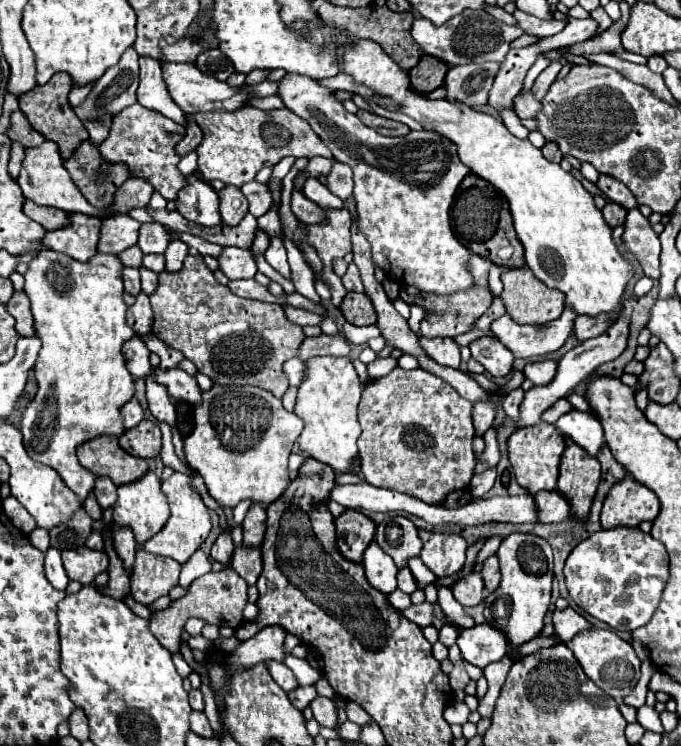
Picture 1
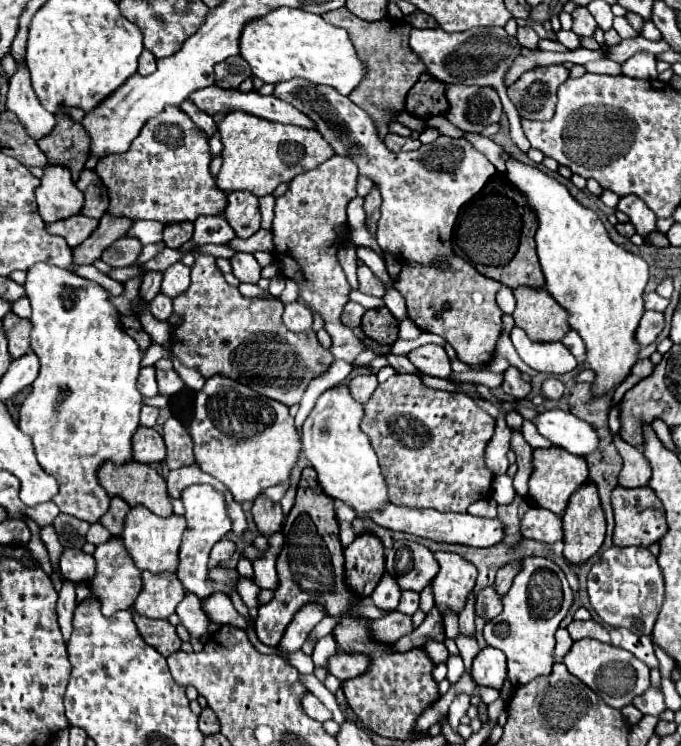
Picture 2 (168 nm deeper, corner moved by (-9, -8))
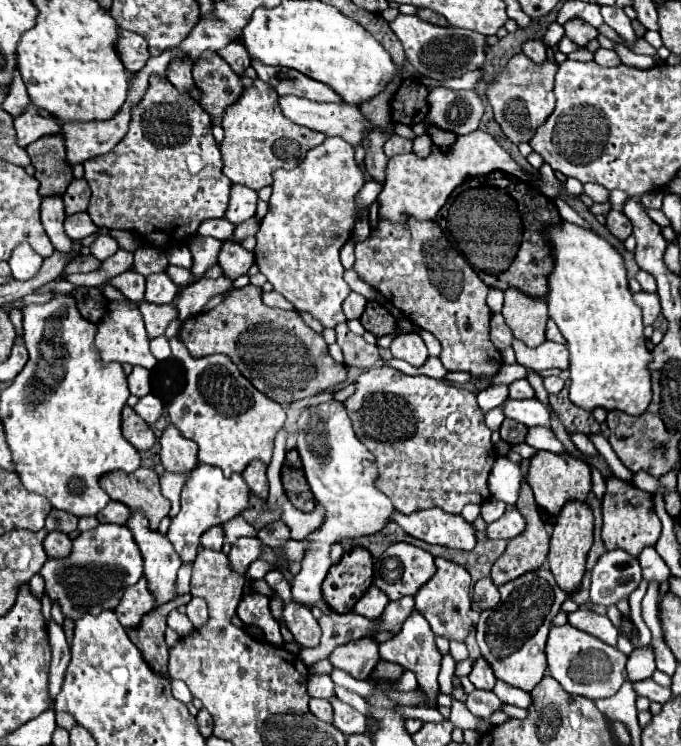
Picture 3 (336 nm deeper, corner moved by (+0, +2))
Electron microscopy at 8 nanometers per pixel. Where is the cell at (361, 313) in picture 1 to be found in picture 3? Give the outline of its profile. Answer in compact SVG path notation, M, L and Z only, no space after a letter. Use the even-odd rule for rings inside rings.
M368 302L366 312L360 316L360 324L372 332L376 338L392 334L396 330L396 318L388 308L378 302Z

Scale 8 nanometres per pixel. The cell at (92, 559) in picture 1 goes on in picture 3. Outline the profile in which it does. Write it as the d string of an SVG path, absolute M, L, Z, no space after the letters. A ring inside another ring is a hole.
M50 532L44 540L44 552L48 558L62 558L68 556L72 548L72 540L64 532Z

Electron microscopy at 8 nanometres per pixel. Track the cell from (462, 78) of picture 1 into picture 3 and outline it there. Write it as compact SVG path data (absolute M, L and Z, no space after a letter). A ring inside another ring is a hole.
M432 88L430 90L430 112L426 122L450 130L454 134L474 132L484 114L484 104L478 92L462 90L454 92L452 88Z

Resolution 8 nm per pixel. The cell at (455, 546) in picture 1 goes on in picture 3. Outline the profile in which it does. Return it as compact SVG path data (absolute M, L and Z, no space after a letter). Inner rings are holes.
M436 558L436 574L418 590L416 608L418 612L428 620L432 626L432 632L436 636L444 636L448 640L460 640L464 642L472 620L468 618L470 612L470 574L464 566L446 560Z

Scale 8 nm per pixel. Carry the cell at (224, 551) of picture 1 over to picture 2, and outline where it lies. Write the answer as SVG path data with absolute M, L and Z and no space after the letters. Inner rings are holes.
M221 538L211 550L211 564L217 566L223 560L229 560L233 556L233 552L235 552L235 544L231 540L227 540L227 538Z

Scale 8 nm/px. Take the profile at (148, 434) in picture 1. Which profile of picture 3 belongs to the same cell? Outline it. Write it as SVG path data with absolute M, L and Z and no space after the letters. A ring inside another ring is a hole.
M124 406L122 410L122 434L136 450L150 450L156 444L150 426L130 406Z

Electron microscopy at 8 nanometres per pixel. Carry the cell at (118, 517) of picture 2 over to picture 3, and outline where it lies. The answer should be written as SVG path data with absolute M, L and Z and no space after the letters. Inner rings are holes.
M110 500L110 502L106 504L106 508L104 508L102 512L98 512L96 518L100 520L100 524L106 524L106 522L112 522L112 524L126 524L128 516L130 516L130 510L126 508L126 504Z

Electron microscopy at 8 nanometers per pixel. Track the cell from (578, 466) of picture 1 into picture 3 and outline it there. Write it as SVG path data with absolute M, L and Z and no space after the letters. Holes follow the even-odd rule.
M570 500L556 516L554 532L550 538L548 560L550 560L550 570L552 570L558 586L566 592L574 592L580 586L580 580L584 576L586 556L592 548L592 530L594 530L594 516L592 516L592 508L586 502Z

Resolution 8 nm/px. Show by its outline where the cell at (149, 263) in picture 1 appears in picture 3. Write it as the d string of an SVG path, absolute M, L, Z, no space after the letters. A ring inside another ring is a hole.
M126 270L118 276L114 276L110 280L110 284L116 286L132 302L142 302L144 300L144 276L134 272L134 270Z

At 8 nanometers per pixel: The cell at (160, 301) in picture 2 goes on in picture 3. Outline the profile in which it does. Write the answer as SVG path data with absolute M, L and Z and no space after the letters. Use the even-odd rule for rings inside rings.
M142 300L138 304L138 308L142 312L142 318L144 318L144 324L146 324L150 338L162 336L168 322L172 318L176 318L176 314L178 314L174 304L146 304L146 300Z

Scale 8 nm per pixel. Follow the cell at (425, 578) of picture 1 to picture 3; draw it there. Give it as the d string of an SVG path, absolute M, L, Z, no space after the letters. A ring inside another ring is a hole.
M414 608L414 612L408 616L406 624L402 624L400 634L396 634L394 638L390 638L388 642L384 642L380 646L380 658L382 660L390 660L390 662L398 662L400 666L404 666L406 670L416 672L418 678L418 686L426 692L426 696L430 698L432 706L436 706L436 694L438 694L438 672L440 672L440 660L442 654L436 646L436 636L434 632L430 632L430 624L426 624L426 618Z

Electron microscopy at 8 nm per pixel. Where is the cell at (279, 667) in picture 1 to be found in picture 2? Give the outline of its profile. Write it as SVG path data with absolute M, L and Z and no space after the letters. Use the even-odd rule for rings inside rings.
M307 692L307 694L303 696L303 708L305 708L307 716L311 716L311 718L317 720L317 722L327 722L327 720L333 718L331 712L323 706L323 702L319 702L311 692Z

